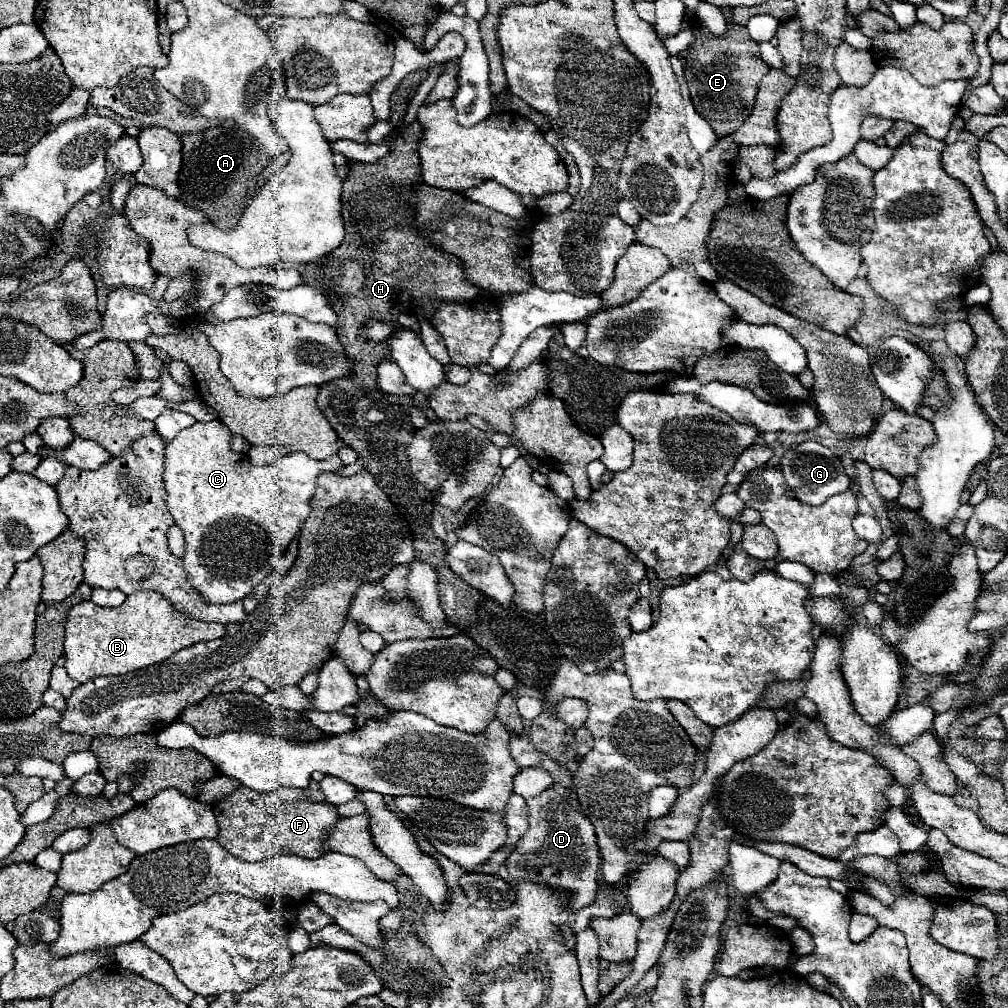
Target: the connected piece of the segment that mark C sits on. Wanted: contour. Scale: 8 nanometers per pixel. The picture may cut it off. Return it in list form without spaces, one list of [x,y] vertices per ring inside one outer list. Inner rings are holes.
[[[219,420],[195,422],[165,444],[167,460],[163,480],[169,494],[167,508],[185,534],[183,566],[187,580],[201,594],[201,600],[209,604],[229,604],[249,596],[253,588],[273,572],[275,560],[285,554],[289,542],[307,520],[309,500],[313,498],[319,472],[345,468],[337,454],[317,462],[301,452],[287,454],[269,466],[253,466],[245,454],[229,448],[231,436],[231,430]]]

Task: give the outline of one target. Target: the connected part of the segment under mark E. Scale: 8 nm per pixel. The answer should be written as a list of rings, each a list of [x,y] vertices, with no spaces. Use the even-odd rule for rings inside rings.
[[[699,22],[693,24],[695,42],[679,52],[679,60],[685,68],[687,84],[691,90],[691,100],[695,110],[711,124],[719,138],[733,134],[753,110],[755,94],[761,78],[769,72],[769,66],[759,56],[757,42],[749,36],[745,26],[727,22],[727,34],[717,38],[707,32]]]

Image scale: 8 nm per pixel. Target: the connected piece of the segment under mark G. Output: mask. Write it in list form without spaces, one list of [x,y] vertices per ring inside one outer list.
[[[811,440],[799,444],[797,448],[787,450],[781,458],[781,470],[783,470],[785,482],[793,490],[795,498],[805,504],[811,504],[811,506],[819,506],[829,496],[841,494],[841,492],[849,490],[849,486],[851,486],[851,478],[847,476],[841,460],[829,448],[825,448],[817,442],[811,442]]]

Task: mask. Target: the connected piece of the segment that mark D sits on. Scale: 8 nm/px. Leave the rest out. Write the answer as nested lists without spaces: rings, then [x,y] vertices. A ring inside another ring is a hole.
[[[553,788],[543,790],[539,796],[529,798],[529,830],[519,840],[517,848],[507,858],[511,878],[543,882],[555,888],[575,892],[571,902],[573,908],[591,904],[597,896],[597,882],[601,870],[601,852],[597,848],[597,836],[589,818],[583,816],[573,804],[559,796]]]

